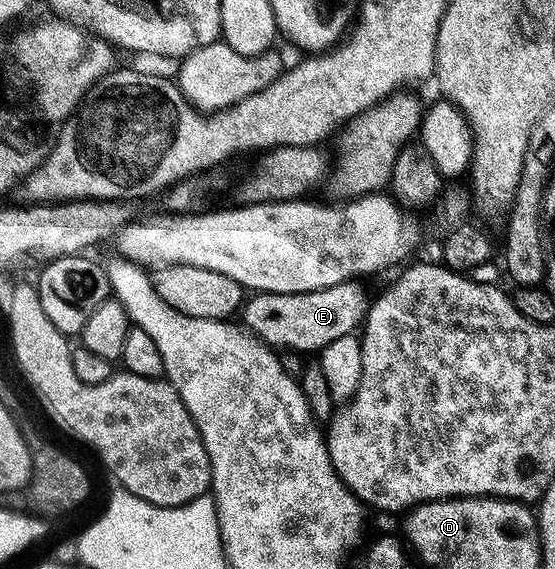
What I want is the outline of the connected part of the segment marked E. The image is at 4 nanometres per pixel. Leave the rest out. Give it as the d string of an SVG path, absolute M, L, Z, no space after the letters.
M351 280L336 284L334 287L326 287L320 291L310 291L307 294L267 294L255 293L245 299L240 311L240 318L243 318L245 325L251 334L262 339L267 346L279 348L287 346L290 350L321 350L332 340L340 340L340 336L355 333L363 325L368 309L368 297L362 291L362 282Z

